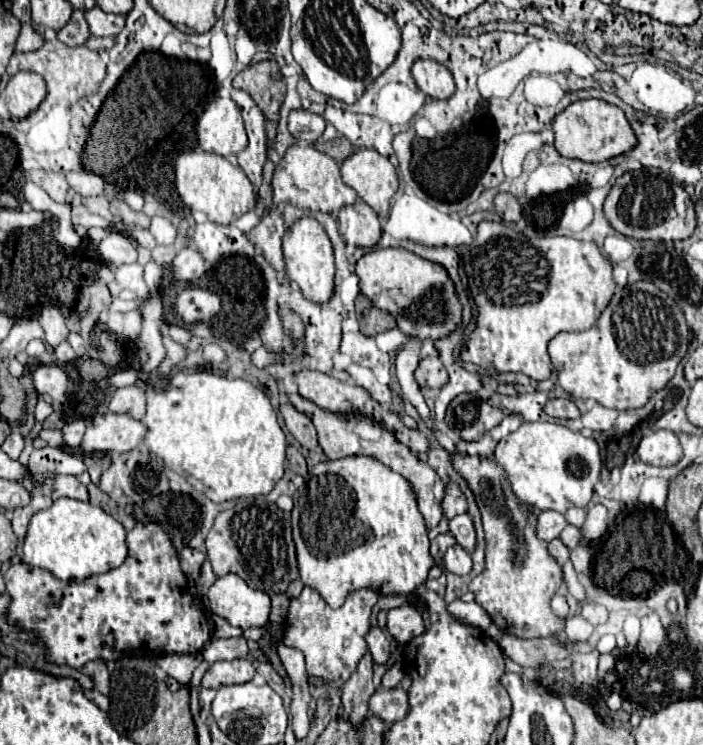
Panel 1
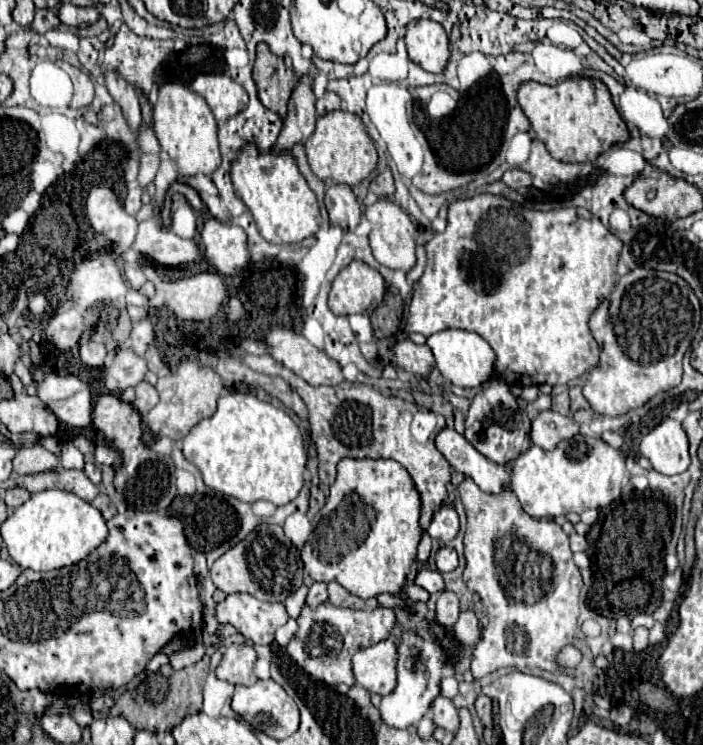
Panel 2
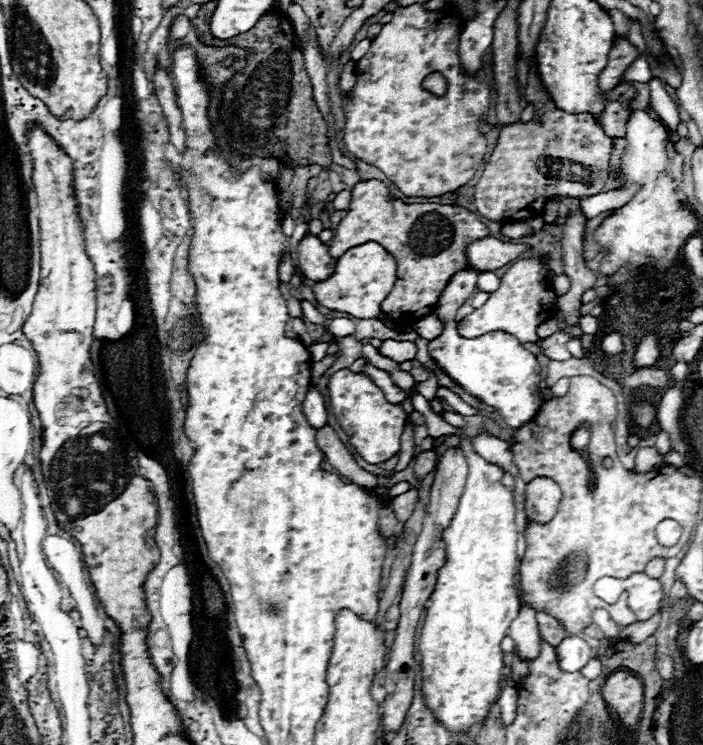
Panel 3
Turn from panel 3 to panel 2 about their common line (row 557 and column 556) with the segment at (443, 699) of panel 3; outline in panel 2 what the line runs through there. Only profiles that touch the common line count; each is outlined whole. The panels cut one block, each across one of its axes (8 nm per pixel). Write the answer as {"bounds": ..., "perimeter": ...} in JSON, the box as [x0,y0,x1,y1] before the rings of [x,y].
{"bounds":[512,434,630,518],"perimeter":[[[582,434],[560,442],[550,452],[540,446],[530,446],[512,466],[512,492],[518,496],[524,512],[534,518],[556,518],[570,512],[580,514],[586,508],[604,508],[620,498],[628,480],[630,472],[624,456],[610,444],[598,438],[584,438]]]}

